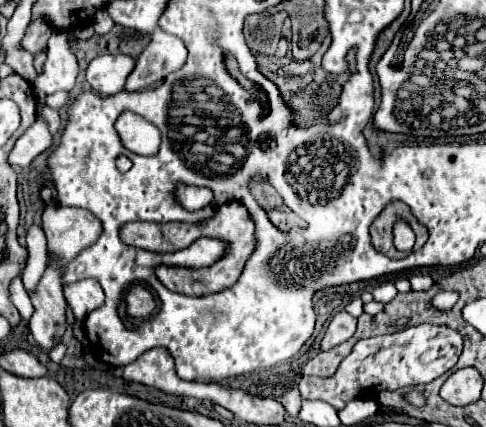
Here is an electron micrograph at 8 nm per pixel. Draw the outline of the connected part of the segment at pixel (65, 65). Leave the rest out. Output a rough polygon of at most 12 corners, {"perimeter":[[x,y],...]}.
{"perimeter":[[51,36],[46,63],[32,85],[56,93],[73,88],[78,62],[67,40]]}

